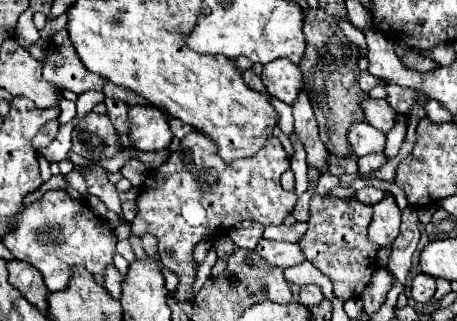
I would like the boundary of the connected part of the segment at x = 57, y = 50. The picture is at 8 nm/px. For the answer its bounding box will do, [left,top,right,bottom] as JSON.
[44,29,104,95]

